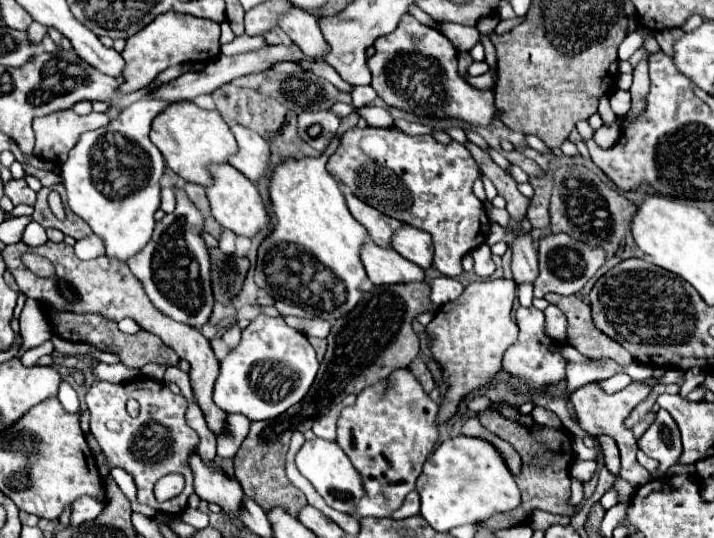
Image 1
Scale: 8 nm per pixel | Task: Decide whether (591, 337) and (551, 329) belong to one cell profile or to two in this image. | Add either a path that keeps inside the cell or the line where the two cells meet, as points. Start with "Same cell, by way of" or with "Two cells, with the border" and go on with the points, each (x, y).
Two cells, with the border (550, 304), (557, 306), (565, 314), (567, 343)

